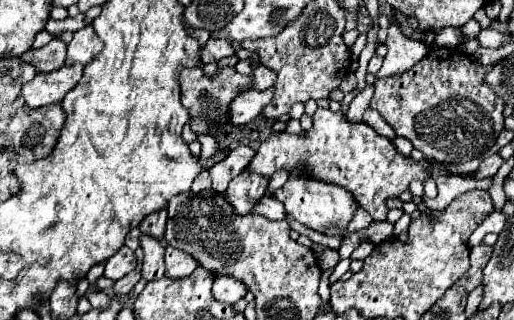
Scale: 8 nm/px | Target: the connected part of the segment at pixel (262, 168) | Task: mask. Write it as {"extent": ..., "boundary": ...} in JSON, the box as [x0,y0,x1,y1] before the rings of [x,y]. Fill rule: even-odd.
{"extent":[247,107,473,221],"boundary":[[[323,107],[315,111],[313,127],[303,135],[293,135],[283,131],[263,141],[259,151],[247,165],[247,169],[263,177],[271,177],[281,169],[287,169],[289,173],[295,173],[295,169],[301,169],[309,179],[333,183],[347,189],[355,197],[359,207],[369,211],[371,217],[377,221],[387,219],[387,205],[385,205],[387,199],[399,197],[403,191],[409,189],[411,181],[425,183],[427,179],[437,179],[441,175],[465,177],[465,179],[473,177],[473,173],[457,175],[447,171],[445,167],[431,167],[425,161],[417,163],[411,157],[401,155],[387,137],[381,137],[367,123],[351,123],[347,115],[333,113],[331,109],[323,109]]]}

